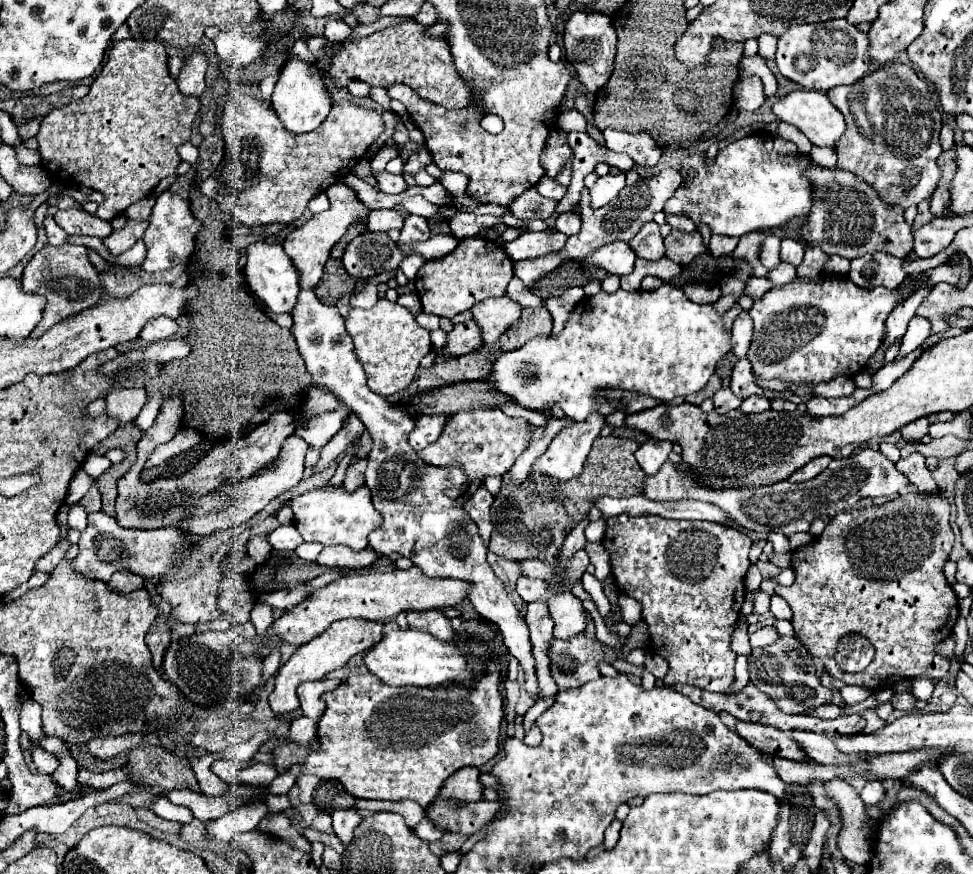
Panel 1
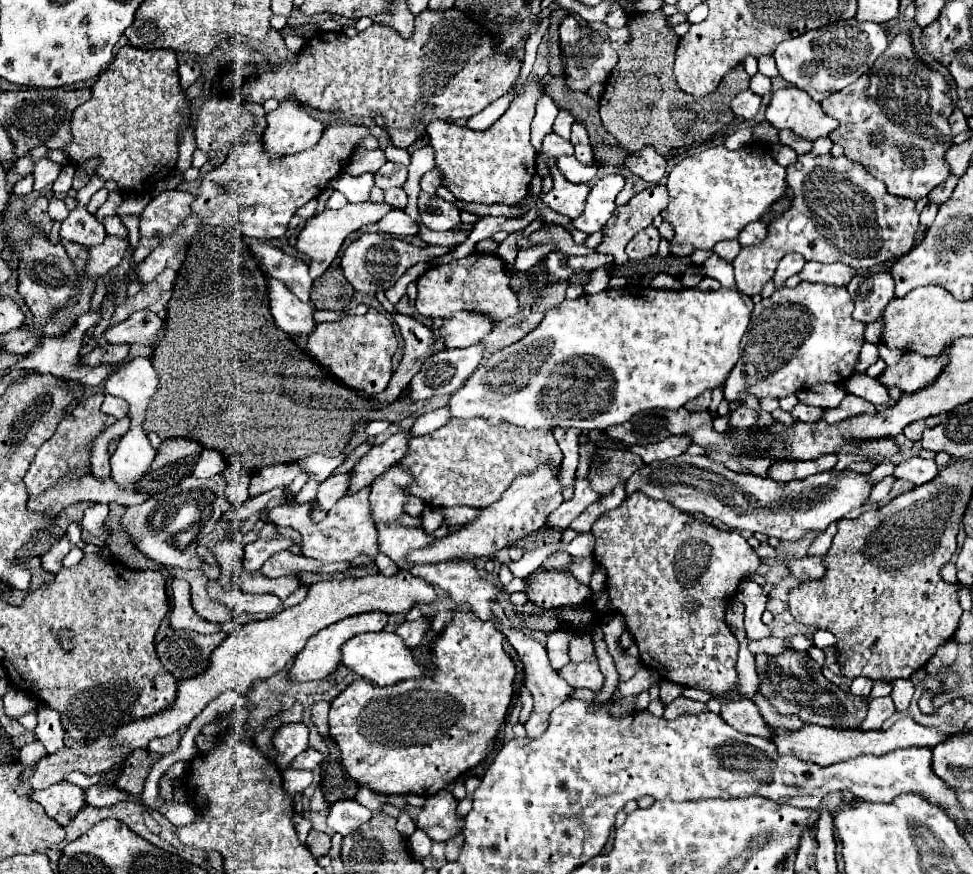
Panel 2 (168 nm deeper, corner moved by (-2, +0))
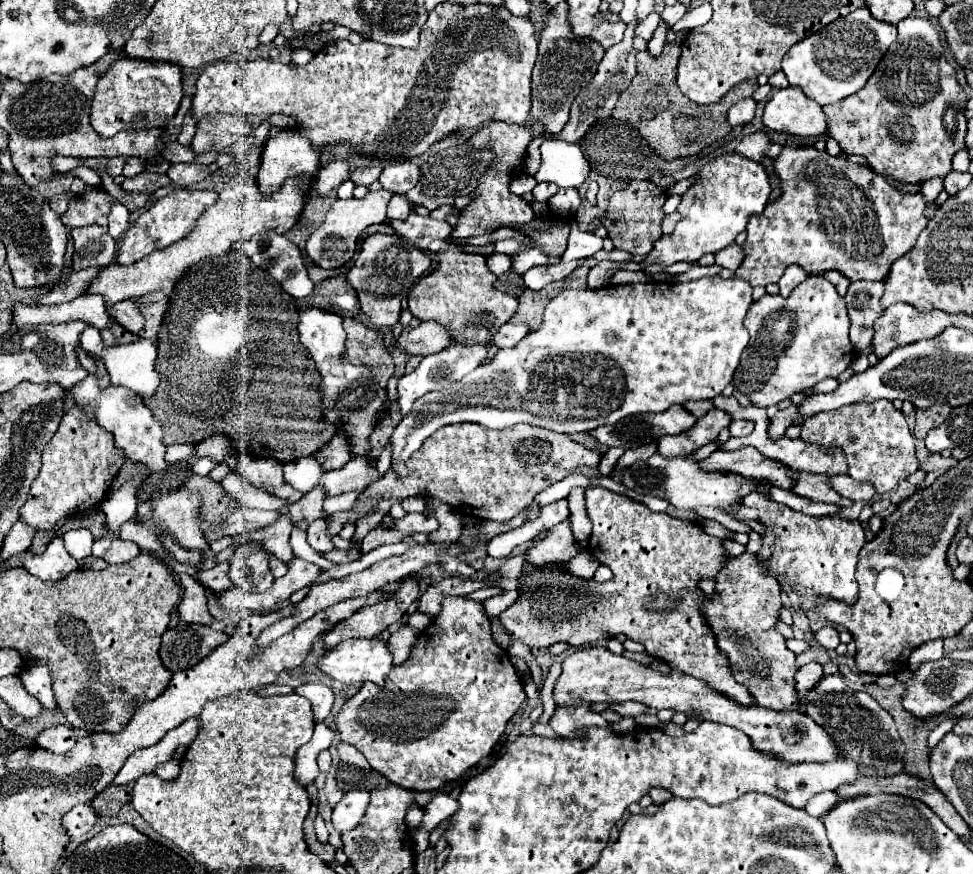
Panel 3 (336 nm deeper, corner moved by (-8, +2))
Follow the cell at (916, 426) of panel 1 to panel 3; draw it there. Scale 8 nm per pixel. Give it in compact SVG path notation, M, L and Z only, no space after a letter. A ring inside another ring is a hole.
M930 406L928 410L916 410L916 426L914 426L914 436L924 440L928 430L940 426L948 414L950 414L950 406Z

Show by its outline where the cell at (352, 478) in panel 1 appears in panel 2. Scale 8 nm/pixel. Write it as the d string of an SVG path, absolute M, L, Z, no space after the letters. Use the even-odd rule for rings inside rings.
M338 474L338 476L330 476L328 480L324 480L318 486L318 492L316 492L314 500L310 502L310 508L328 512L346 494L348 480L350 480L350 474Z

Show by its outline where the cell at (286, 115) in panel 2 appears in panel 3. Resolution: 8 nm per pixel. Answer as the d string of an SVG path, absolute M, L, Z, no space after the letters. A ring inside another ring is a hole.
M280 130L274 138L268 138L262 164L258 172L260 190L272 194L282 186L282 182L300 172L312 174L320 164L320 154L308 138L296 134L296 130Z

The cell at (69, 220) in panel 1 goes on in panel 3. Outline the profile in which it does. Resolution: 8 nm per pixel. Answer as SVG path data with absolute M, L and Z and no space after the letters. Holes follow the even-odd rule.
M86 226L86 228L72 228L74 238L74 270L82 270L88 266L104 268L114 260L114 240L108 234L106 226Z

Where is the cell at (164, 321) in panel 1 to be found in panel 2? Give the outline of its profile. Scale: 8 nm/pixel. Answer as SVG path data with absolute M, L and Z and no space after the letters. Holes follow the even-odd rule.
M148 310L134 312L124 322L104 330L104 340L110 344L152 344L158 332L164 328L164 320Z

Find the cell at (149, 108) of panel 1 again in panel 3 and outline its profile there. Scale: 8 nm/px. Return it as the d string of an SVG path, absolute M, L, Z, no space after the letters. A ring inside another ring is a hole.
M124 56L110 66L104 78L100 78L90 108L90 124L102 138L110 138L130 128L162 128L176 116L182 96L182 70L178 64ZM136 118L142 120L138 122Z

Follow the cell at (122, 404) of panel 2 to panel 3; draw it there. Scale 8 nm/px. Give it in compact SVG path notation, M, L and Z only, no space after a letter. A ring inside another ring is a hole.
M78 348L78 358L82 362L82 366L88 370L88 378L84 378L82 382L78 382L72 388L72 398L78 406L84 408L84 412L92 418L96 418L96 422L110 430L116 438L116 446L124 452L124 456L128 456L134 462L142 462L146 464L152 472L158 472L162 468L166 468L164 462L164 442L162 442L162 428L158 424L158 420L152 416L152 412L144 406L142 398L136 396L134 392L130 392L128 388L120 388L120 386L108 386L106 390L98 388L98 380L96 380L96 360L86 354L82 348Z

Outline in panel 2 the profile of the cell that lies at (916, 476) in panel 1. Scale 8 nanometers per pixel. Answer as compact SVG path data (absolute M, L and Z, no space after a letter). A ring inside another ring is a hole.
M886 476L882 482L878 482L874 488L872 488L872 492L870 492L870 498L864 502L866 506L870 506L870 504L874 504L874 502L880 502L888 492L890 492L890 488L892 488L892 484L894 484L894 476Z

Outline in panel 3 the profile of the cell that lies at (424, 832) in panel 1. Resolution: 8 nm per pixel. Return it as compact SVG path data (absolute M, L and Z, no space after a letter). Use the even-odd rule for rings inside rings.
M436 794L428 804L426 804L426 816L424 816L424 828L432 830L436 828L442 820L450 818L458 810L458 802L448 796L448 794Z

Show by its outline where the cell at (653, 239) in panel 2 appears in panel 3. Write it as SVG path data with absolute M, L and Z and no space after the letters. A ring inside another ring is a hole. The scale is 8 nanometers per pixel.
M634 180L630 186L622 192L616 192L610 198L608 206L608 216L602 222L608 228L608 236L612 238L614 246L620 250L630 252L632 256L644 256L652 250L656 238L662 234L662 204L666 202L666 192L652 184L650 180Z

